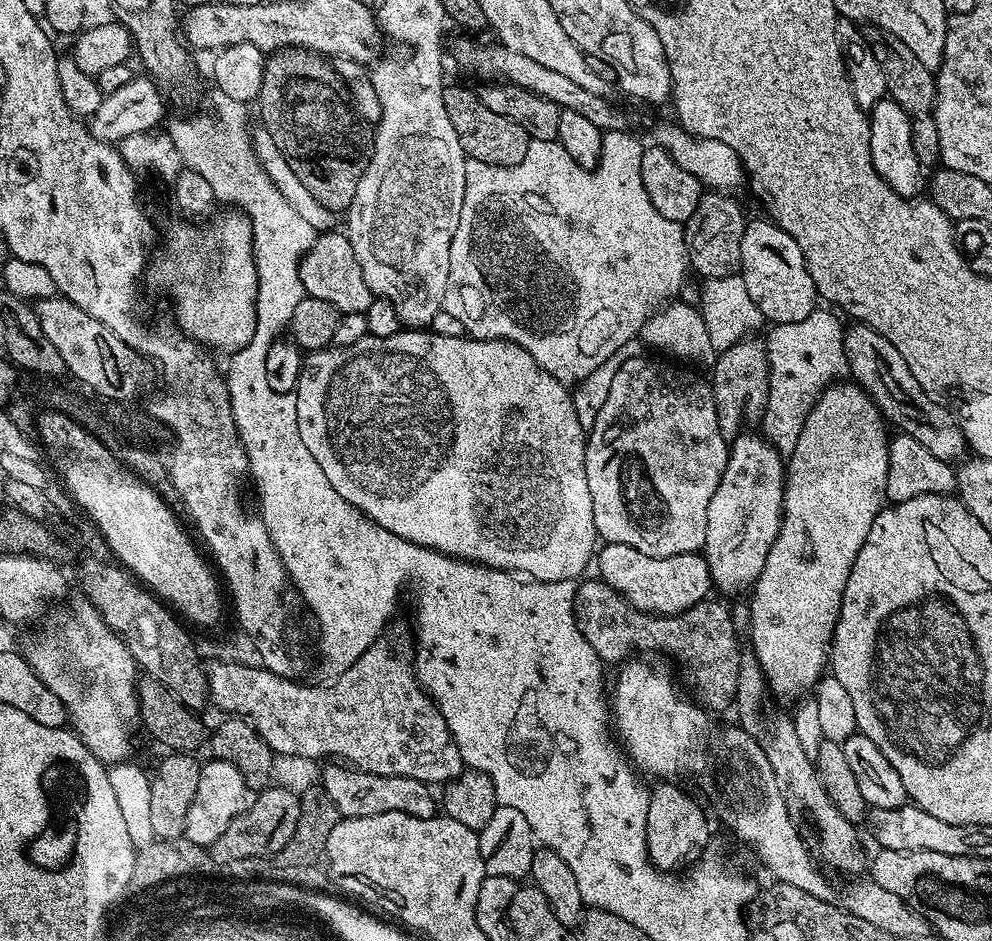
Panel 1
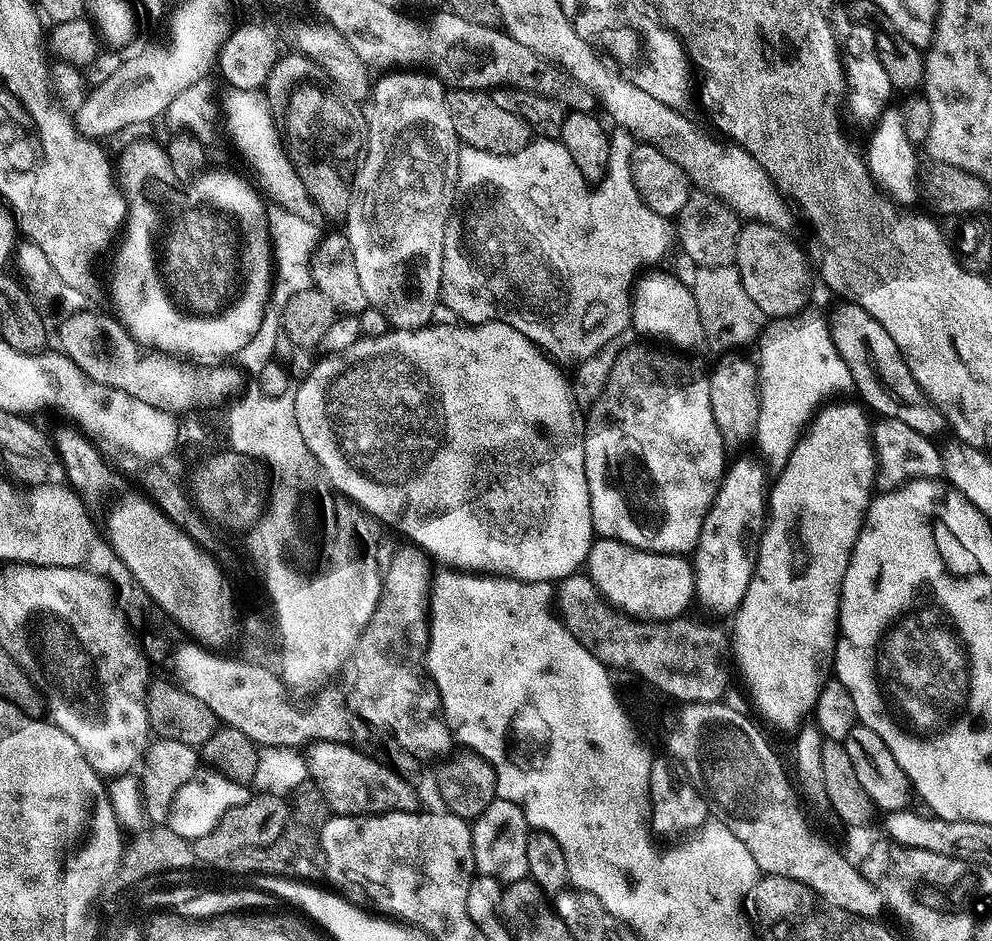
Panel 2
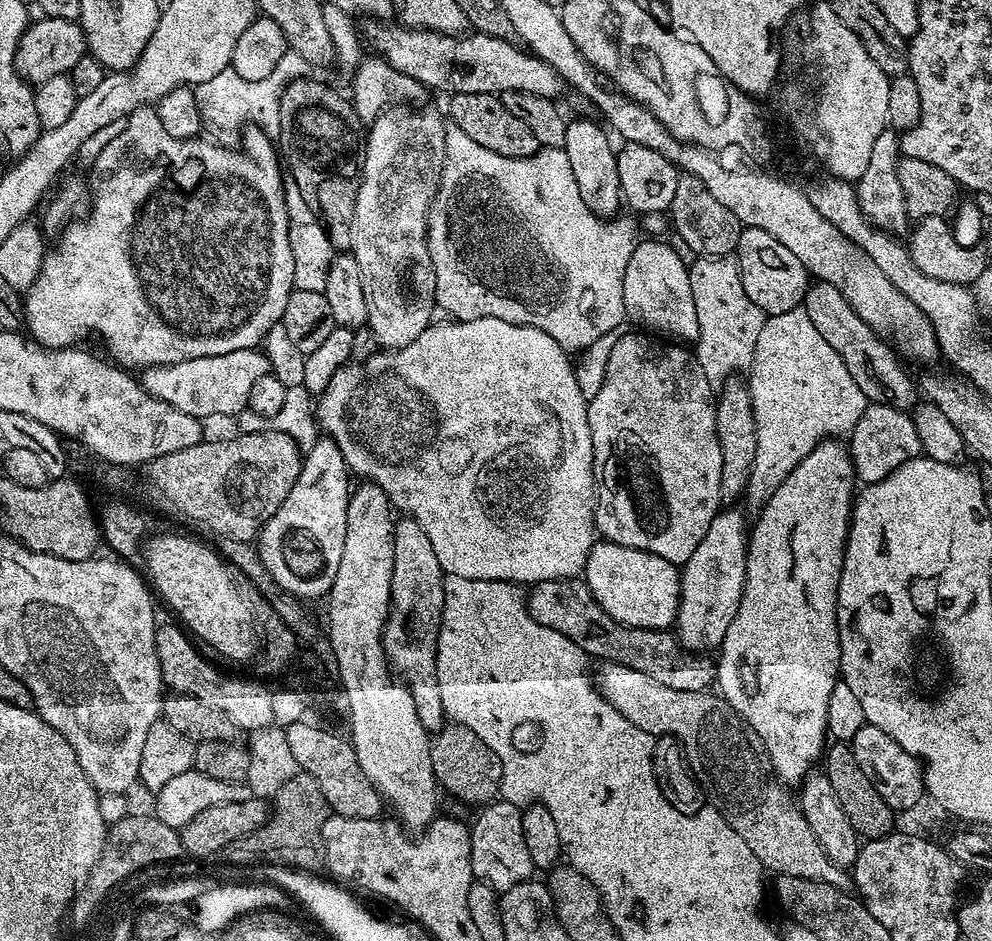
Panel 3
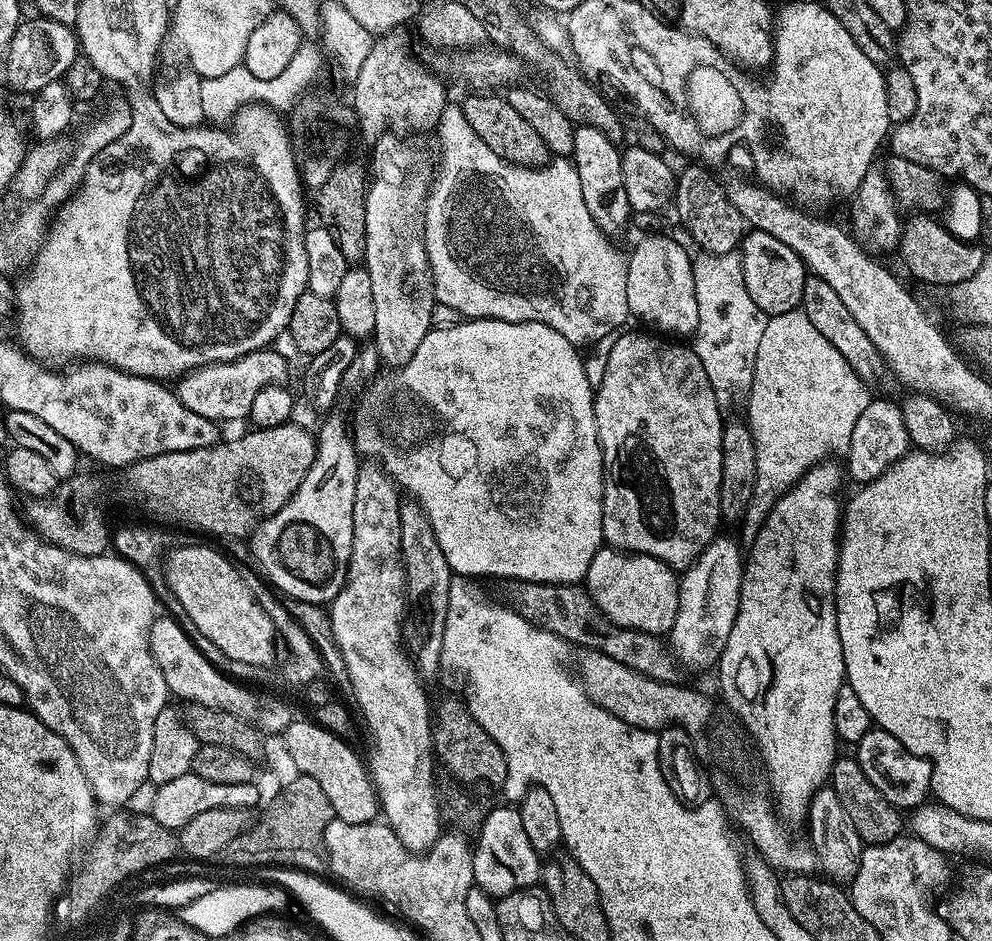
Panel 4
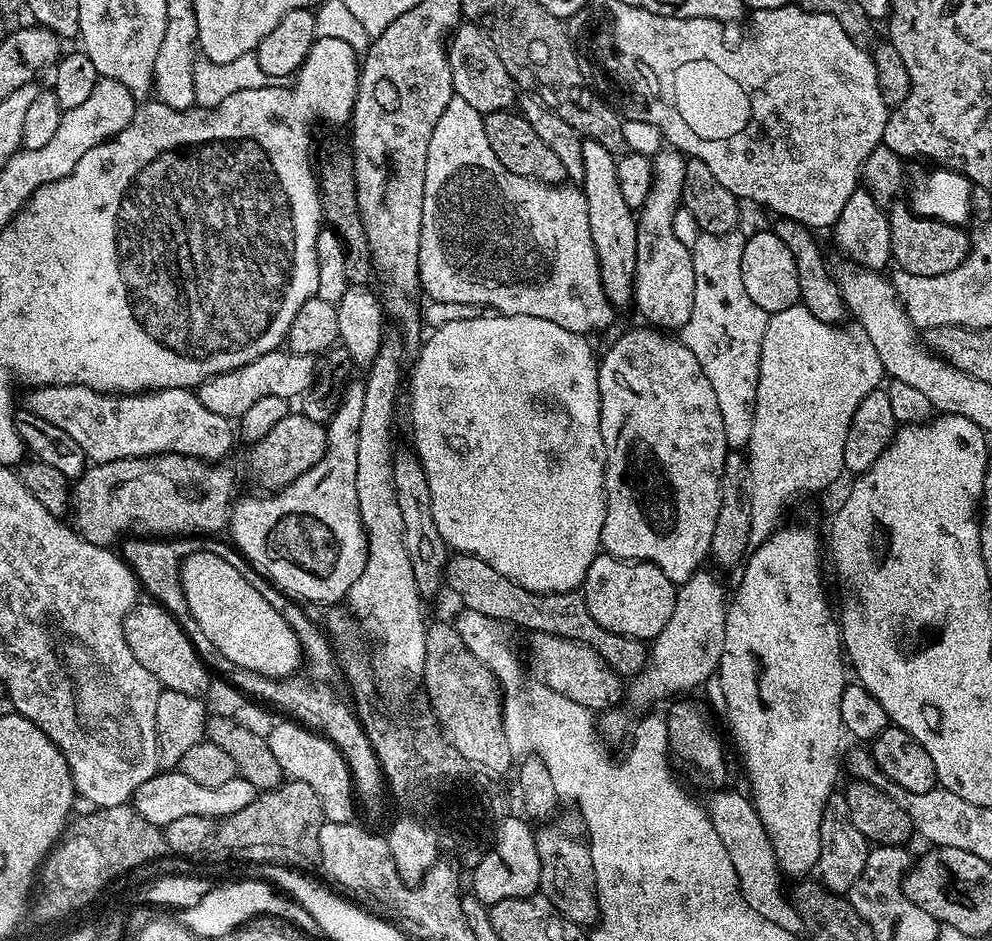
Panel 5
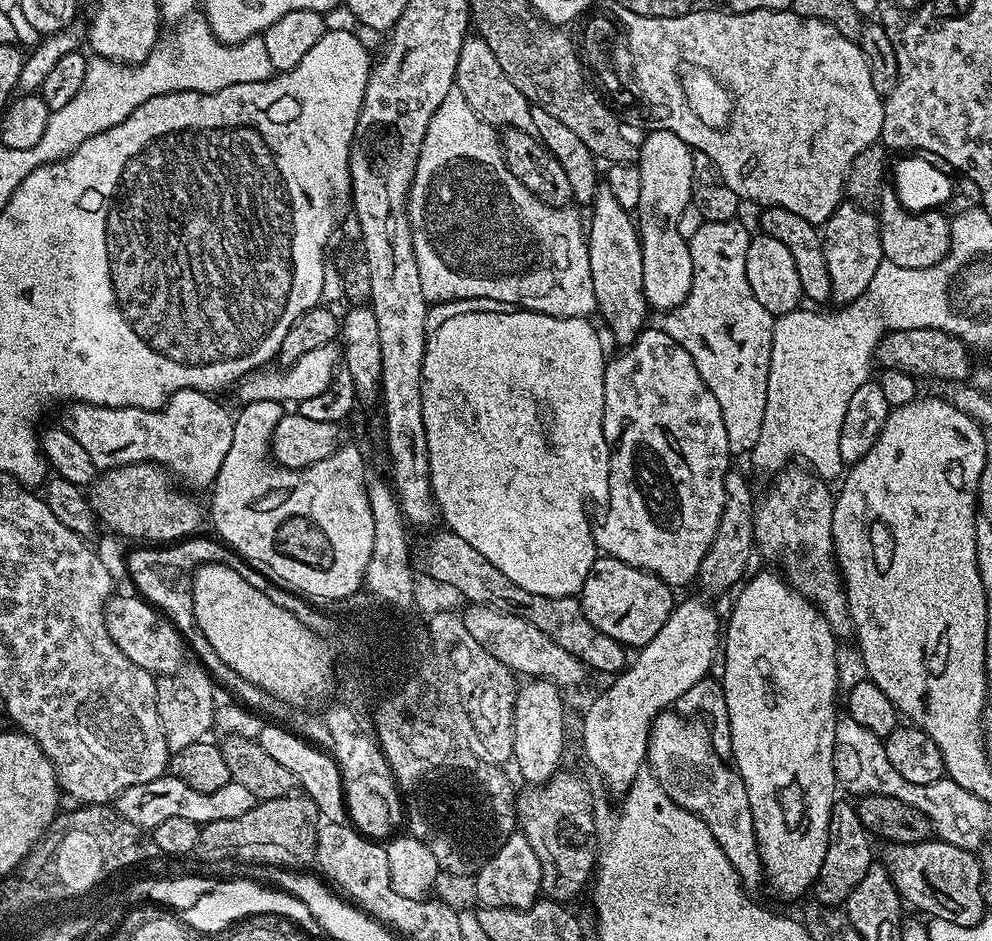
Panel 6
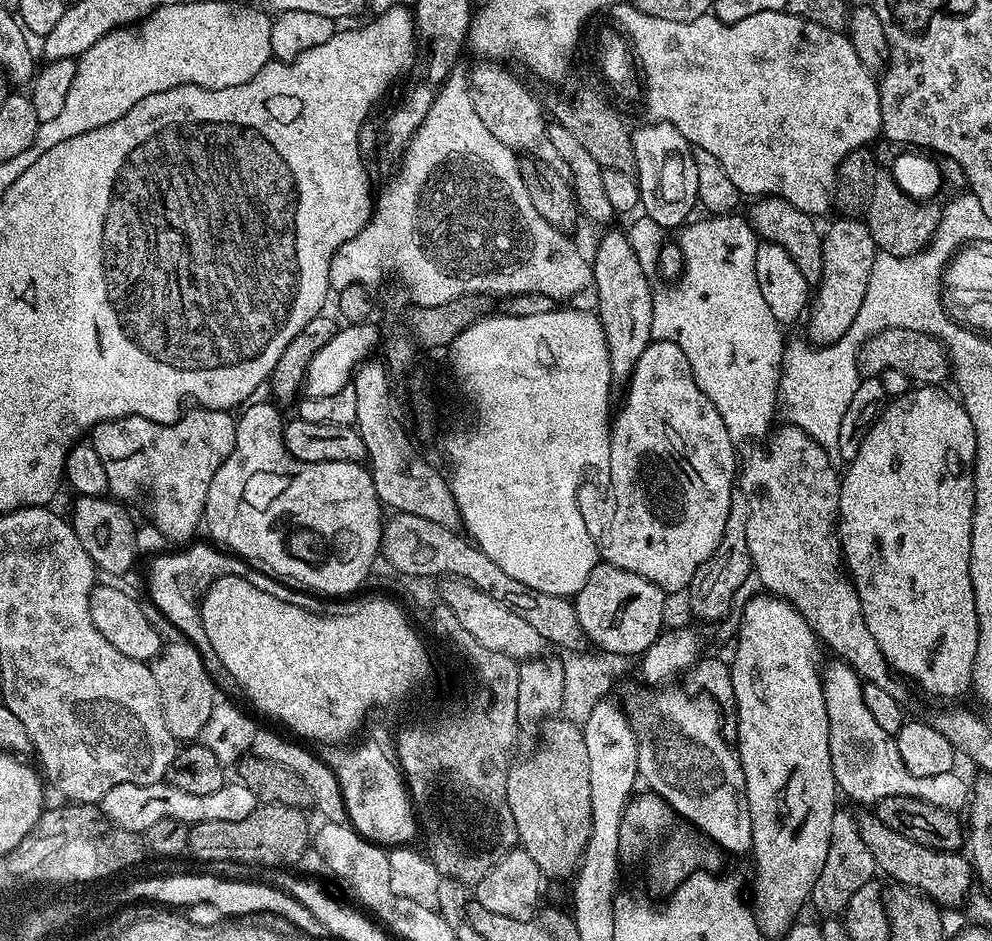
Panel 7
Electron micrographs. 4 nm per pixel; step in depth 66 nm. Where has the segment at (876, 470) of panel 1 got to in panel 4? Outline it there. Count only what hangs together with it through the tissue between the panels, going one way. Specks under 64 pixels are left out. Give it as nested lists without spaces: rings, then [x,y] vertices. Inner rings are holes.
[[[825,462],[816,465],[807,474],[790,489],[784,493],[780,500],[772,507],[770,514],[764,519],[764,526],[761,528],[758,538],[754,538],[752,547],[747,549],[746,559],[744,560],[744,577],[742,578],[742,586],[740,587],[740,601],[738,602],[738,614],[734,618],[734,630],[730,630],[730,638],[726,638],[726,650],[722,650],[720,655],[720,663],[718,665],[718,673],[720,672],[720,688],[724,691],[722,700],[727,707],[731,708],[733,714],[736,715],[737,720],[744,725],[748,735],[751,736],[753,744],[756,745],[756,751],[760,753],[761,761],[766,762],[766,771],[768,774],[768,783],[770,785],[770,795],[774,801],[774,808],[778,813],[781,821],[800,820],[800,822],[807,821],[808,807],[816,794],[818,786],[824,786],[829,783],[832,774],[832,763],[838,758],[838,751],[836,752],[836,744],[838,745],[838,737],[836,735],[836,727],[834,726],[834,698],[838,694],[838,690],[846,682],[844,675],[844,655],[842,654],[842,642],[838,638],[838,618],[836,617],[836,557],[838,555],[838,533],[842,527],[842,504],[835,500],[836,491],[840,488],[840,472],[842,476],[842,468],[836,462]]]

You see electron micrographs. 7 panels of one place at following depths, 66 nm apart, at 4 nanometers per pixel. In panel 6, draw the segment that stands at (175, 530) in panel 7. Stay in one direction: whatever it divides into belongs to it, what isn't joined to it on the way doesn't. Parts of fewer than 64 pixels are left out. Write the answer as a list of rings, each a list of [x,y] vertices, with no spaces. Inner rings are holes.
[[[187,388],[176,391],[159,409],[100,407],[97,404],[73,401],[69,407],[72,409],[64,416],[62,427],[85,447],[86,454],[90,455],[90,460],[94,462],[97,471],[151,462],[165,466],[179,479],[184,478],[193,489],[204,486],[208,488],[215,483],[218,470],[230,452],[231,439],[234,438],[233,413],[228,412],[215,400],[216,398],[209,393]]]

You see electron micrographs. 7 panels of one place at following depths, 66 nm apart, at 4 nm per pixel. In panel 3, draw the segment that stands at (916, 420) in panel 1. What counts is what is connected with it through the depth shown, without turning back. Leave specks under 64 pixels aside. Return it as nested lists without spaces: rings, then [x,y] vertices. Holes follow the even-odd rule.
[[[823,282],[809,283],[802,307],[814,330],[822,334],[826,342],[830,342],[830,350],[834,350],[834,354],[842,358],[844,368],[850,370],[850,378],[858,382],[858,390],[862,390],[869,402],[901,410],[916,408],[916,388],[903,366],[896,361],[897,353],[893,345],[876,333],[869,324],[862,322],[862,318],[858,318],[854,306],[850,306],[850,302],[842,298],[842,294],[834,285]]]

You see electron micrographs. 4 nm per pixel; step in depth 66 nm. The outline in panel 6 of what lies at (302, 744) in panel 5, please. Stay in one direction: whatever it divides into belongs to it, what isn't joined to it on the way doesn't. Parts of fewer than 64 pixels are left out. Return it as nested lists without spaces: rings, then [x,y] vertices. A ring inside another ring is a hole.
[[[265,723],[258,741],[262,749],[279,763],[290,770],[303,795],[308,796],[318,806],[321,817],[330,824],[342,824],[348,820],[348,808],[344,805],[342,778],[334,758],[327,756],[321,748],[304,739],[284,724]]]

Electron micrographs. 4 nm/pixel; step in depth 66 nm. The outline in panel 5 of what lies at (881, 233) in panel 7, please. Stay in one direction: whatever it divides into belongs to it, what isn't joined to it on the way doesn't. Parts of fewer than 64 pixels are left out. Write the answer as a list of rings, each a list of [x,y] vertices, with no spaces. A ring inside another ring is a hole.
[[[900,203],[887,209],[892,260],[901,268],[899,271],[909,276],[937,276],[956,269],[971,248],[969,233],[963,227],[918,216],[907,203]]]

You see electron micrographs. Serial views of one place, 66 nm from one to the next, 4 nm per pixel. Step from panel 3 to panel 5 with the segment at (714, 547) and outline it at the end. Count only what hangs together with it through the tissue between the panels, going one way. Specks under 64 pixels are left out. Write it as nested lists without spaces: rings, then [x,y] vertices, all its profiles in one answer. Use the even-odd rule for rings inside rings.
[[[698,570],[676,590],[674,614],[662,626],[662,634],[651,641],[647,666],[637,676],[631,677],[626,688],[626,700],[636,708],[644,708],[655,700],[688,692],[717,675],[722,646],[726,642],[726,592],[712,572]]]

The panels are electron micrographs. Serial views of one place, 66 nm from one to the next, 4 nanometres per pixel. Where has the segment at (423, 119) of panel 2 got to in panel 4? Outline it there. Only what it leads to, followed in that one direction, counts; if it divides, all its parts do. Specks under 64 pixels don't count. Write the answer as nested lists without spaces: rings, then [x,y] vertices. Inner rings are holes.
[[[385,134],[375,139],[374,144],[376,144],[376,146],[373,148],[372,152],[370,150],[370,179],[367,181],[366,191],[364,194],[364,197],[366,198],[366,250],[364,251],[362,264],[363,267],[368,269],[368,273],[370,274],[370,286],[372,287],[374,293],[374,330],[372,331],[372,336],[374,337],[374,347],[376,347],[376,349],[378,350],[381,361],[383,361],[383,363],[387,365],[387,367],[389,364],[389,366],[392,367],[392,370],[399,370],[403,368],[406,362],[410,362],[410,358],[414,358],[414,350],[418,350],[418,345],[420,345],[420,343],[422,342],[422,338],[426,338],[426,334],[432,331],[434,327],[434,321],[432,321],[432,311],[437,311],[438,308],[438,305],[436,303],[436,291],[434,290],[434,286],[432,285],[432,265],[428,262],[428,252],[426,249],[424,249],[424,238],[422,235],[422,209],[427,201],[429,191],[432,187],[432,181],[434,179],[434,160],[433,157],[431,160],[431,158],[428,157],[422,149],[415,148],[415,146],[412,144],[406,144],[402,140],[405,139],[399,138],[397,135],[394,134]]]

